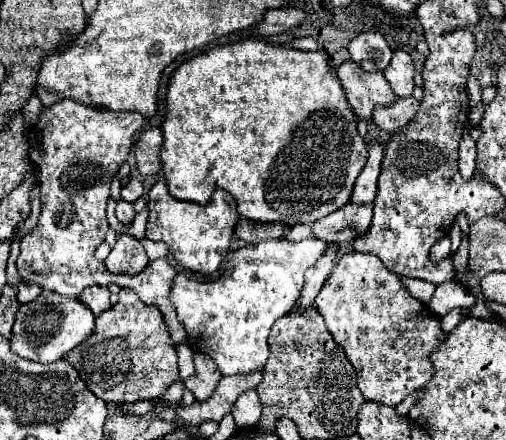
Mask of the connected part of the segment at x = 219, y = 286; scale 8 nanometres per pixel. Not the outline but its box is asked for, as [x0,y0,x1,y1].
[170,239,328,375]

